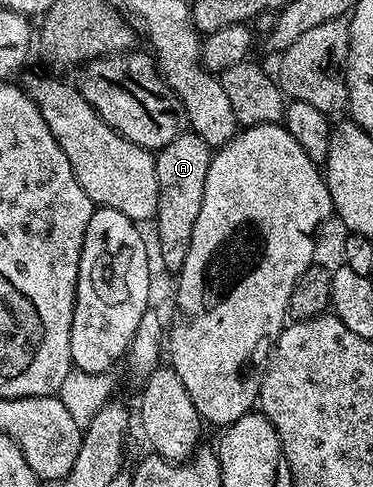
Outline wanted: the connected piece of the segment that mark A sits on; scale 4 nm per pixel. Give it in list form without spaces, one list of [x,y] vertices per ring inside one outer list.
[[[191,129],[170,141],[164,148],[155,152],[156,176],[158,177],[158,209],[154,226],[156,226],[156,239],[160,242],[160,259],[164,267],[172,273],[179,272],[180,266],[186,261],[186,253],[190,253],[190,237],[194,233],[194,221],[198,221],[198,212],[202,209],[202,193],[206,193],[206,173],[210,169],[213,148],[202,141]]]

